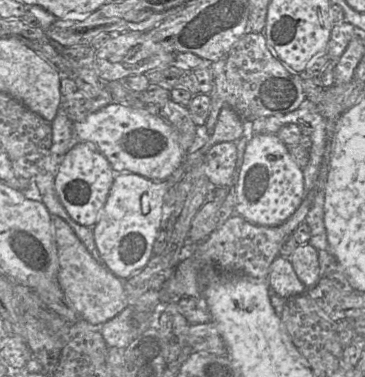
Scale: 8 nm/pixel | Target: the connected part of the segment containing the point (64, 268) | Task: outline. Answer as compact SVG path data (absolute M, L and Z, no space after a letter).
M53 216L54 236L58 250L58 281L73 308L82 319L102 325L129 305L123 279L96 261L77 237L70 225L60 216Z

